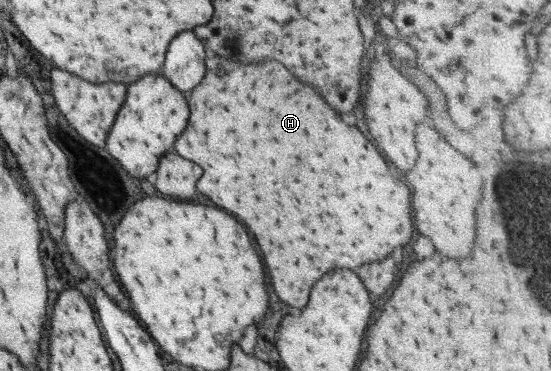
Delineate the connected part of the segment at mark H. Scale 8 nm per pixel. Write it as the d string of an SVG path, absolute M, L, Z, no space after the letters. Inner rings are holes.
M217 55L207 57L205 59L203 81L199 85L195 85L195 89L191 89L187 103L189 103L189 121L185 125L185 131L181 131L181 135L173 143L175 153L181 155L183 159L189 159L189 161L197 163L203 169L201 177L195 183L197 191L203 193L217 207L223 207L229 213L233 213L255 235L255 241L257 241L257 247L261 251L263 265L265 265L265 271L267 271L267 281L271 283L275 295L283 303L301 309L307 303L309 287L325 271L335 269L335 267L353 269L353 267L359 267L363 263L379 261L385 255L389 255L389 251L393 247L403 245L403 243L409 241L411 231L413 231L413 227L411 227L411 207L409 207L409 189L389 173L383 157L377 153L377 149L355 127L341 123L341 119L335 115L335 111L331 111L323 103L323 99L307 83L299 83L297 79L293 79L293 75L289 75L287 69L283 65L279 65L277 61L237 63L237 61L229 61L225 57L217 57ZM277 203L281 203L283 209L285 209L281 219L277 217Z

